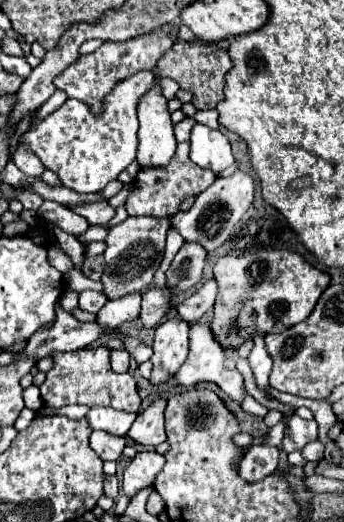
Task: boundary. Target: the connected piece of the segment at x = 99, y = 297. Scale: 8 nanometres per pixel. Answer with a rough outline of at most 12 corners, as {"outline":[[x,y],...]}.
{"outline":[[95,291],[79,293],[79,307],[97,313],[107,297]]}

